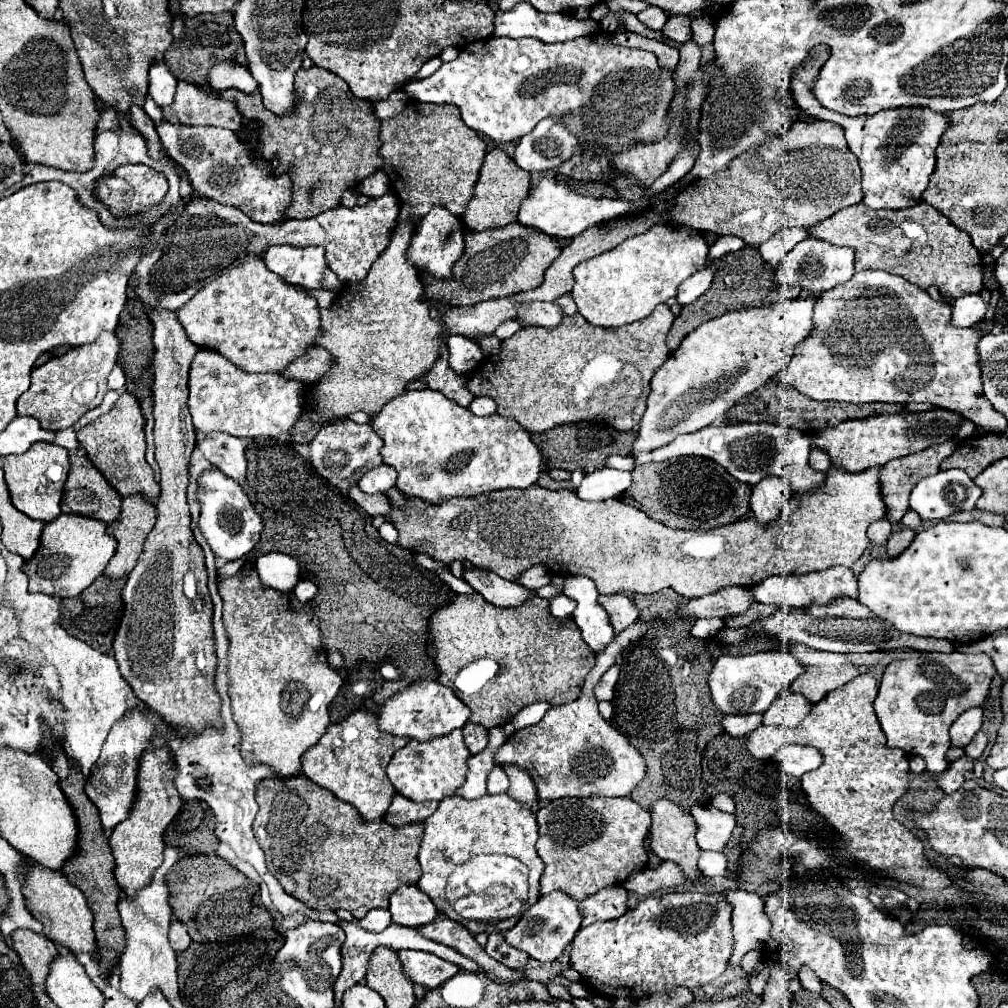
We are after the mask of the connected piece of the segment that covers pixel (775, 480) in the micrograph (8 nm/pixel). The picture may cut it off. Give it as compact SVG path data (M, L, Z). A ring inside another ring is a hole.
M765 477L765 481L753 485L751 511L761 525L769 525L783 513L789 497L789 481L783 481L783 477Z

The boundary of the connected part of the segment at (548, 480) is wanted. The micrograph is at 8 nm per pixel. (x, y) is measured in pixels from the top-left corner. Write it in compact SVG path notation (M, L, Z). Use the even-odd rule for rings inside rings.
M548 473L540 476L537 485L550 490L569 489L576 491L576 487L570 481L555 481Z

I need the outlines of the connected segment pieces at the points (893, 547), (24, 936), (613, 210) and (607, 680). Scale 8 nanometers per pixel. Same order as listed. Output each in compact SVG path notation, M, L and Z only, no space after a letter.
M899 527L897 531L893 531L889 541L887 541L889 557L897 557L899 553L903 553L911 545L913 537L915 537L915 531L909 529L909 527Z
M17 929L11 935L13 949L21 957L23 967L29 971L31 981L43 985L49 973L49 963L57 957L57 949L51 939L29 929Z
M543 177L529 191L527 199L521 203L517 218L521 225L539 229L539 231L553 235L553 237L575 237L575 235L583 233L589 225L605 223L605 221L610 221L627 213L628 204L621 204L621 202L623 203L617 199L597 199L579 195L579 193L573 193L573 189L567 183Z
M611 667L603 677L601 681L595 685L593 689L593 695L597 701L611 701L613 695L615 695L615 685L619 681L619 667Z

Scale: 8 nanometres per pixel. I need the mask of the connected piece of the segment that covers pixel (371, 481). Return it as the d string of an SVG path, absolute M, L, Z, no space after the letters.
M381 465L381 467L365 473L365 477L359 479L357 487L369 495L387 493L391 487L395 487L395 479L397 479L397 473L393 473L393 467Z

